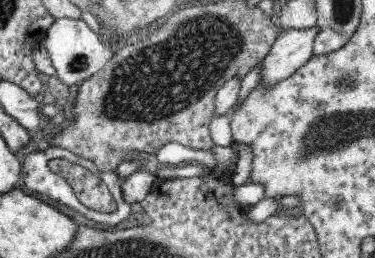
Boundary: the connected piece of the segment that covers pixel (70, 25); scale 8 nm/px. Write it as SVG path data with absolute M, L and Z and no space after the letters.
M81 16L55 19L45 30L42 41L46 60L49 62L50 70L53 70L53 76L61 84L69 87L92 79L98 72L104 70L106 62L112 56L112 51L103 45L99 33L91 30L89 24L85 23Z

